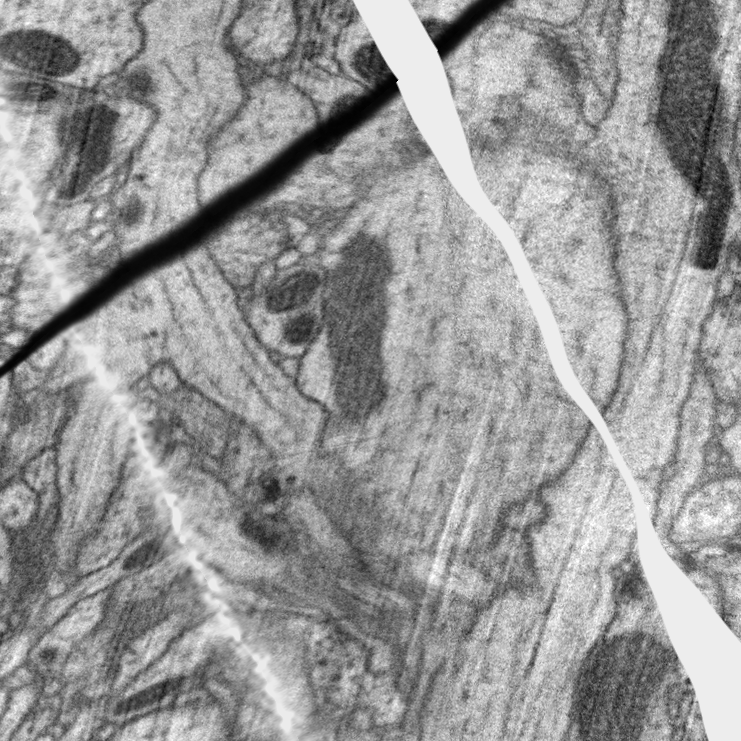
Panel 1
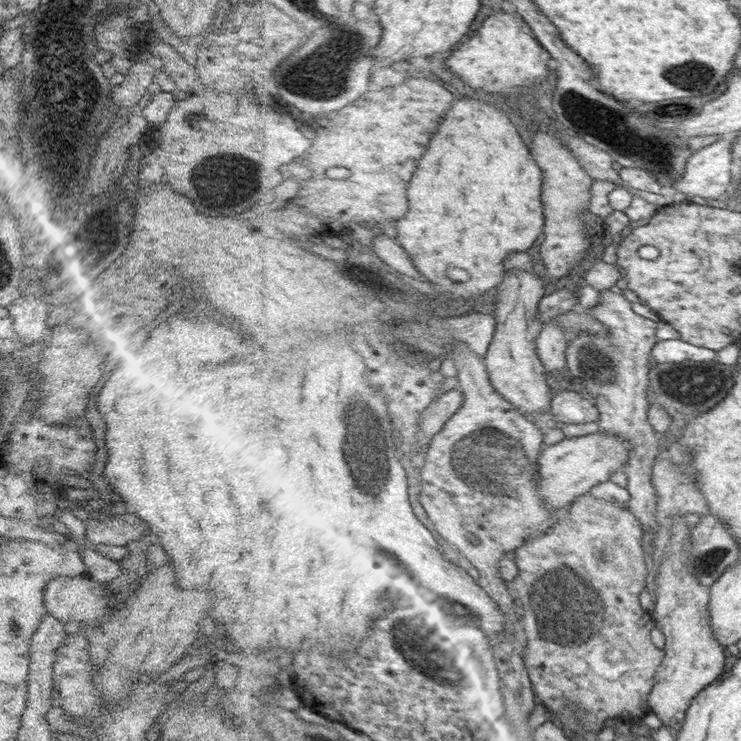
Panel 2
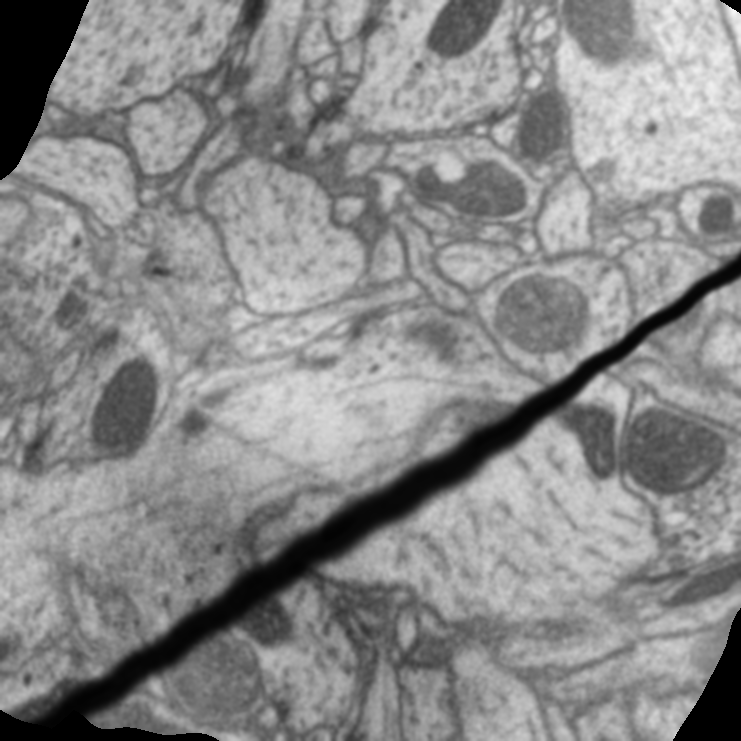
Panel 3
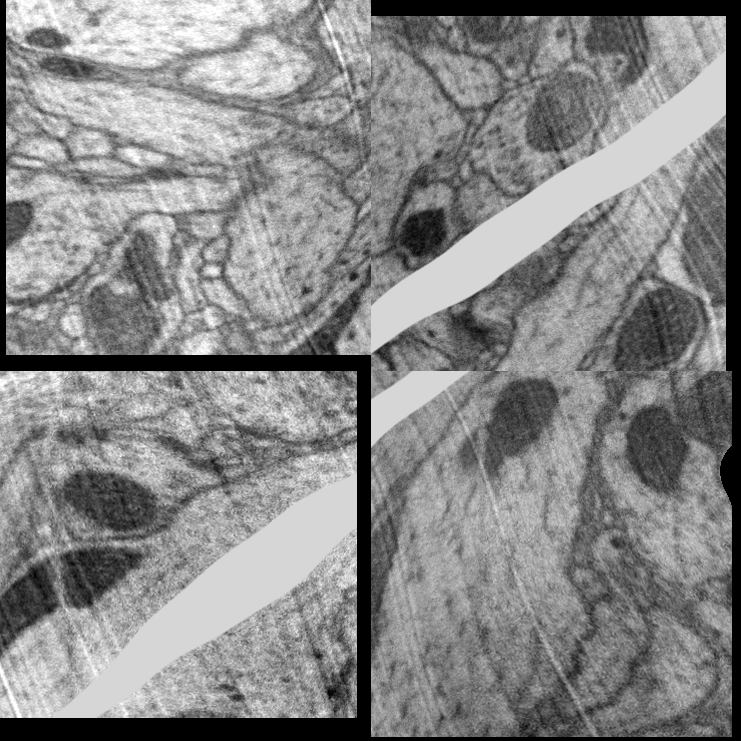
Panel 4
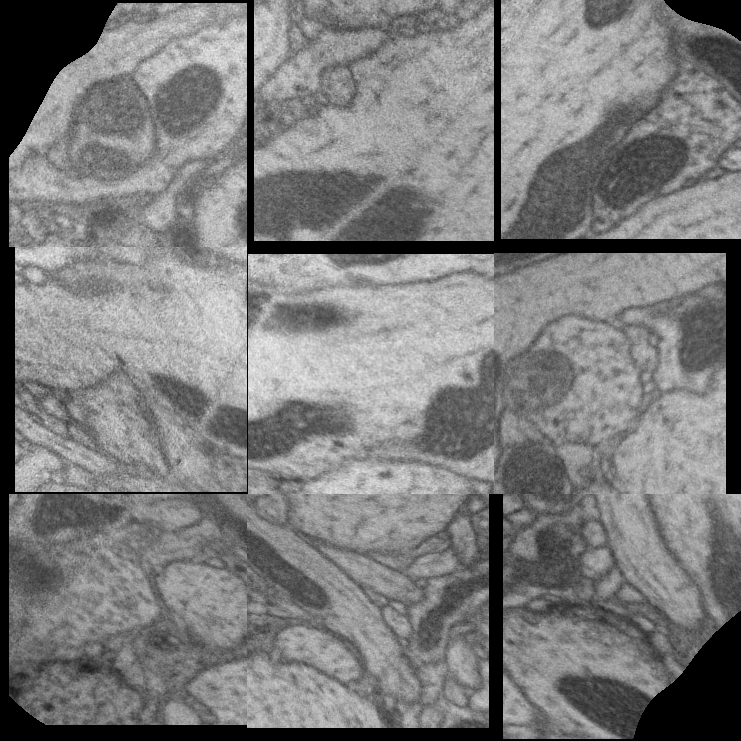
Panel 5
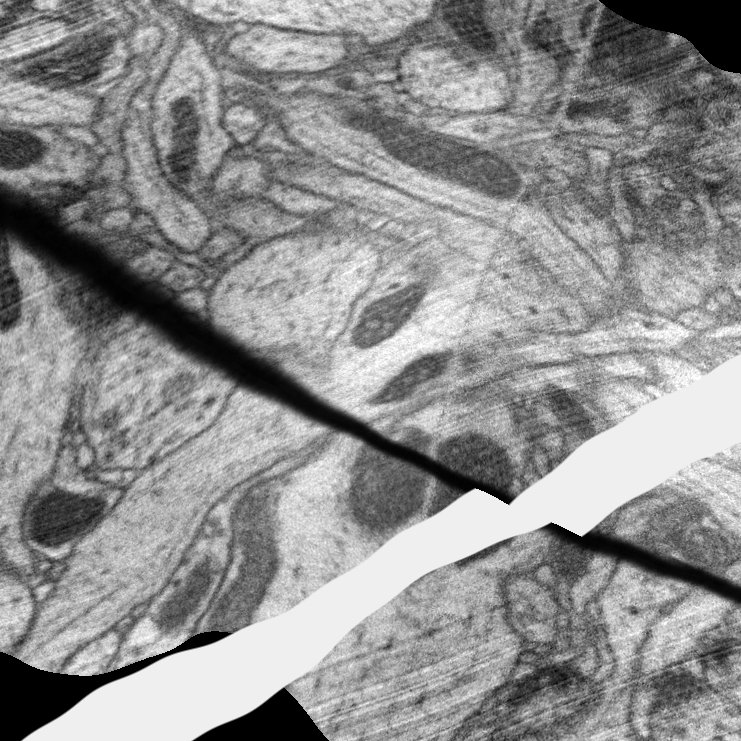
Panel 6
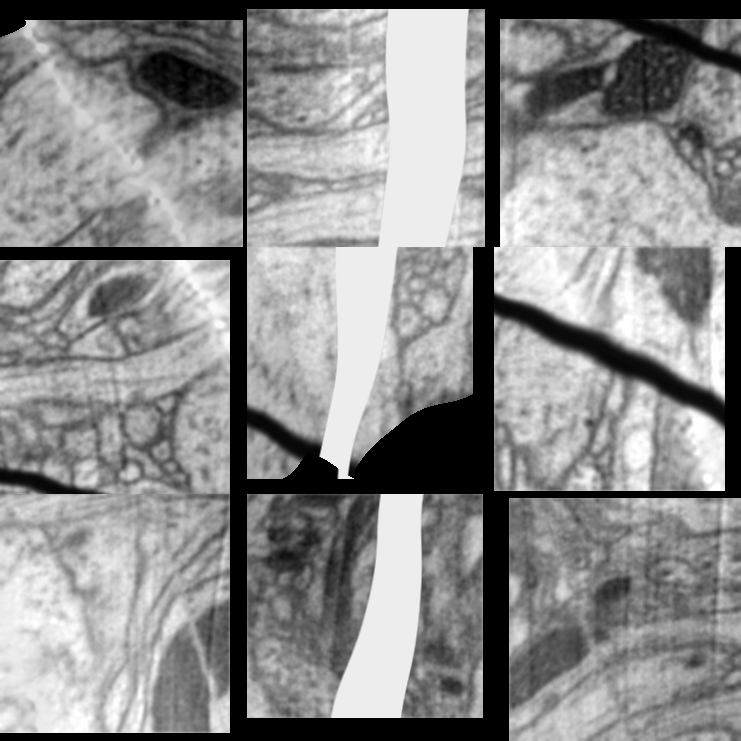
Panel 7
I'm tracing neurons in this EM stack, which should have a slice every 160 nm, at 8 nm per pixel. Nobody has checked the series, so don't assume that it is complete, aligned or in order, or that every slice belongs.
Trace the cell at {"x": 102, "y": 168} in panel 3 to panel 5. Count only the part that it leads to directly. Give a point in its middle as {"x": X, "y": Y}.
{"x": 216, "y": 605}

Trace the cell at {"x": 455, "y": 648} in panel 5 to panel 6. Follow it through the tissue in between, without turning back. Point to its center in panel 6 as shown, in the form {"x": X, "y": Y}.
{"x": 180, "y": 219}

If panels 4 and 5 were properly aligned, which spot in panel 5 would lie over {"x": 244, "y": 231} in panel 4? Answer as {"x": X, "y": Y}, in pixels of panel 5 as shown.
{"x": 387, "y": 551}

